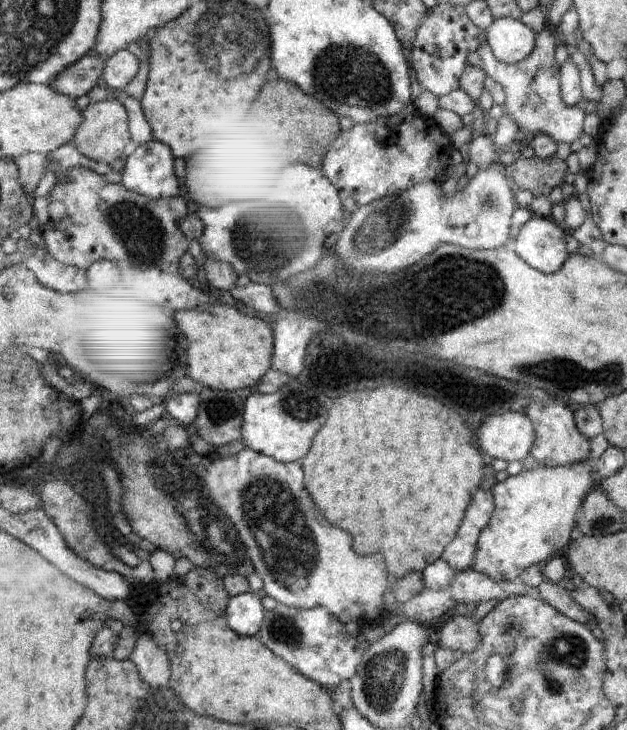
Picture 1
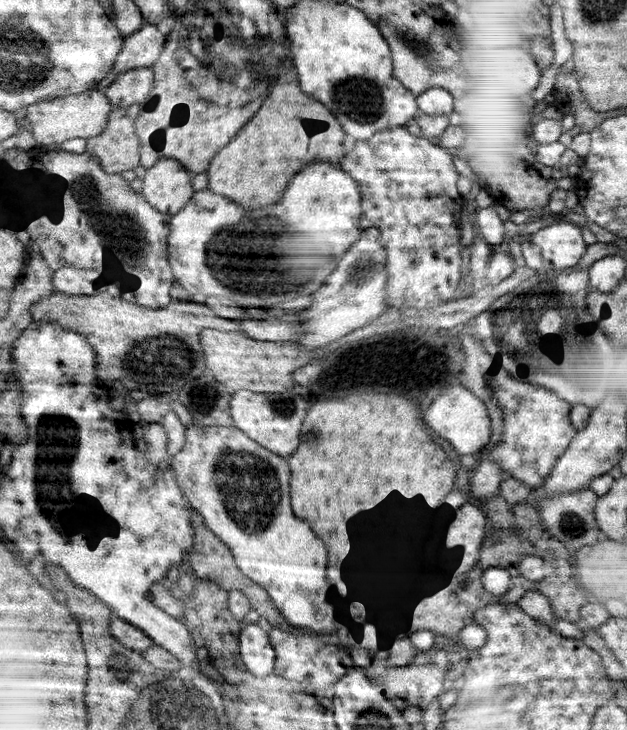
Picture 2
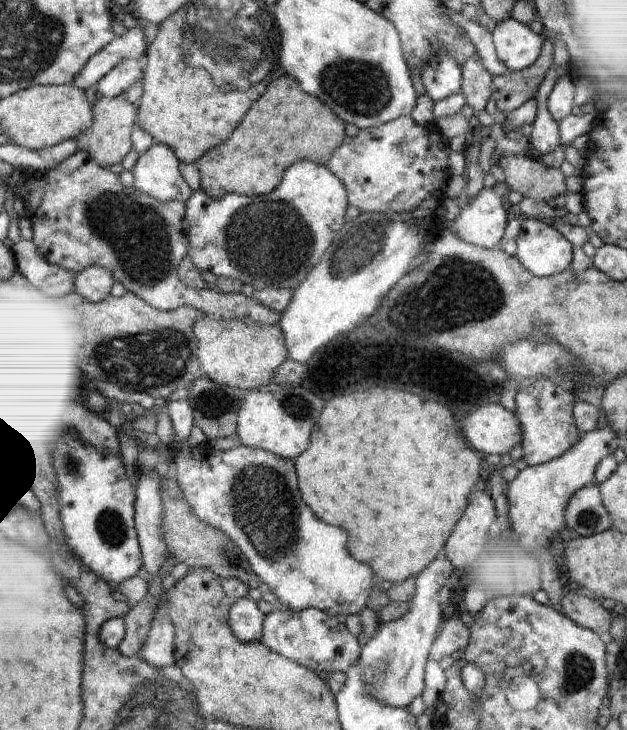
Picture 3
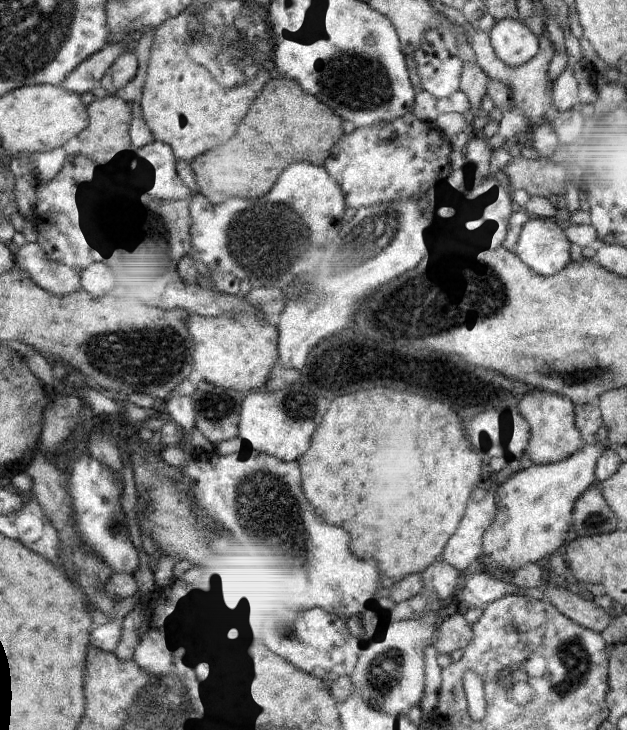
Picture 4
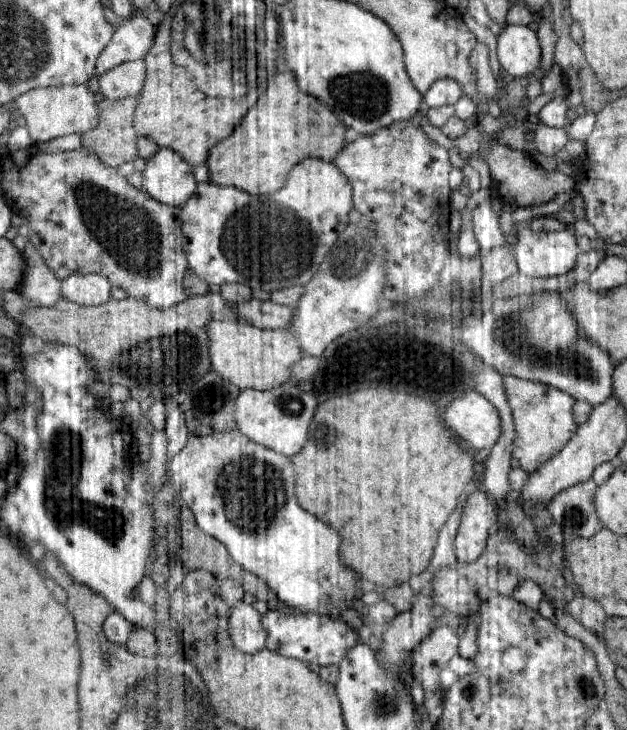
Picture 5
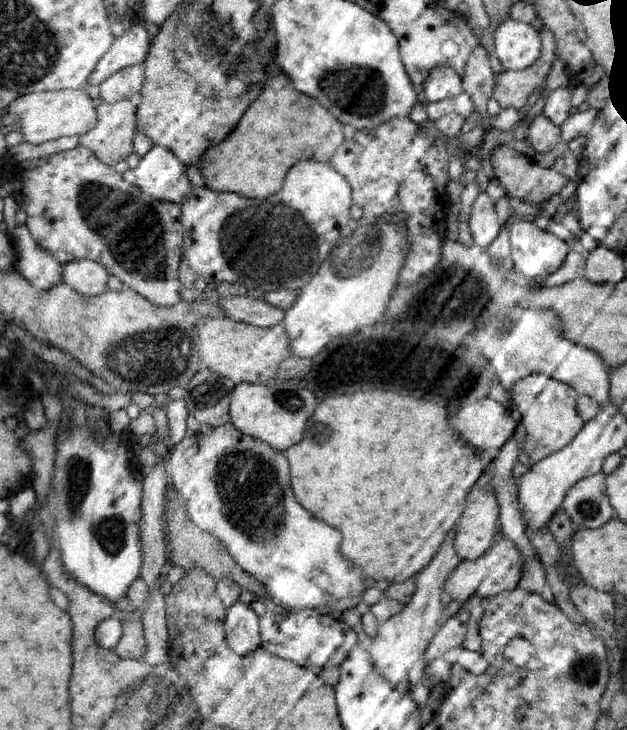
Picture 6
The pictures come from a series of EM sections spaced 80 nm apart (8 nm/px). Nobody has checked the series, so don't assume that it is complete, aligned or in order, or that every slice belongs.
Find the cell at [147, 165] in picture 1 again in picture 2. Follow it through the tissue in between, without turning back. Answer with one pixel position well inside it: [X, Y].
[166, 186]

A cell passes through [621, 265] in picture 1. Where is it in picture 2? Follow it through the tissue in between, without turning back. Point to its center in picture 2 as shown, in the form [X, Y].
[604, 275]

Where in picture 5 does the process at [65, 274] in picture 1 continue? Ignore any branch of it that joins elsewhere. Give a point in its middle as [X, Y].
[44, 288]

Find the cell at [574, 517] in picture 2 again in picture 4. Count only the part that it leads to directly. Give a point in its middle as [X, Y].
[592, 515]

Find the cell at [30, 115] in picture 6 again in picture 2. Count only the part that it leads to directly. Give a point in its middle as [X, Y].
[56, 122]

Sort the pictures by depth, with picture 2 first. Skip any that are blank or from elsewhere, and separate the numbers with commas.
2, 5, 6, 3, 4, 1

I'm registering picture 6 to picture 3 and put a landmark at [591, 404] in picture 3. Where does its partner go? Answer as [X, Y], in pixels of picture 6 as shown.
[593, 398]

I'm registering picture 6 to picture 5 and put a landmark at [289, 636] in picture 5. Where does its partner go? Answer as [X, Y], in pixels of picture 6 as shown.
[287, 637]

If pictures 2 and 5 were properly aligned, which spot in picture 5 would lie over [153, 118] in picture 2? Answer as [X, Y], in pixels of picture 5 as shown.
[149, 110]

